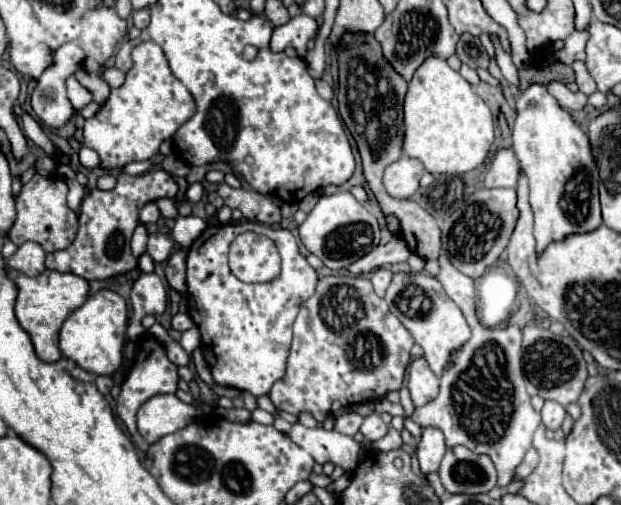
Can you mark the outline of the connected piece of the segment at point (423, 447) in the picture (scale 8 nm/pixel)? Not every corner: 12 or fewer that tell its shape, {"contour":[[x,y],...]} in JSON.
{"contour":[[423,428],[417,446],[421,474],[439,470],[445,454],[443,432]]}

